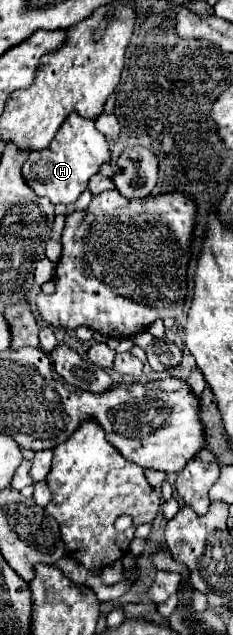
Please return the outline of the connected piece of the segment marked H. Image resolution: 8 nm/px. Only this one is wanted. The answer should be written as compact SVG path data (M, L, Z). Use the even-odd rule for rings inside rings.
M68 114L50 146L40 152L30 152L22 166L22 176L38 196L52 200L52 204L74 204L86 190L90 176L100 170L100 164L110 160L108 140L96 130L94 124L94 120Z

